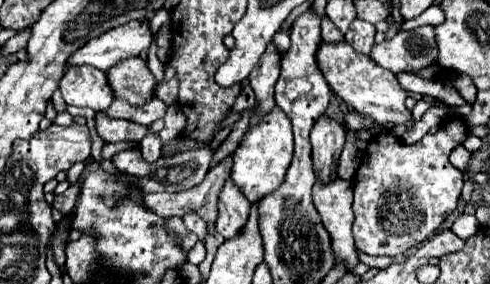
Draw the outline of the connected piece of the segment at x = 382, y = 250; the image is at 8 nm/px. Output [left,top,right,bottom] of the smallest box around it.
[353,117,467,255]

